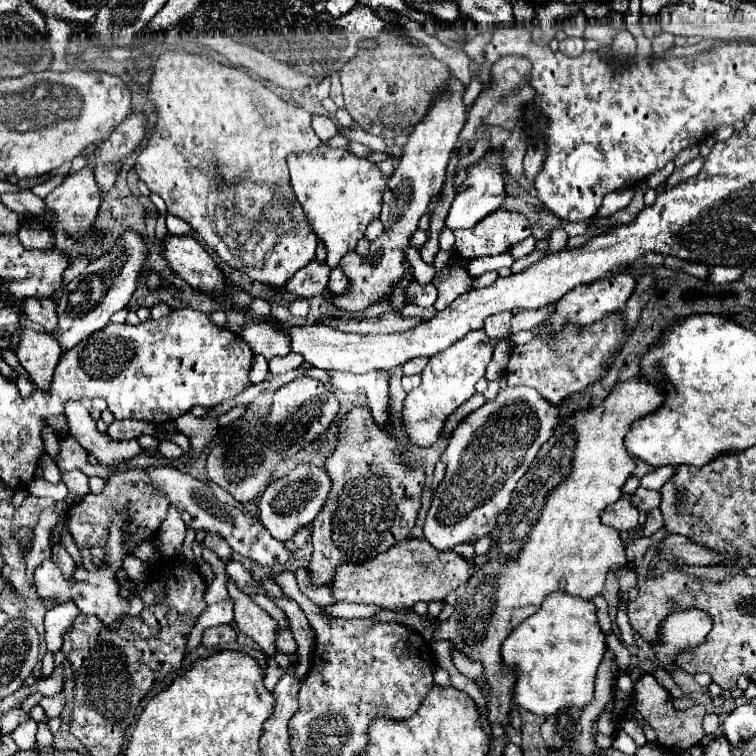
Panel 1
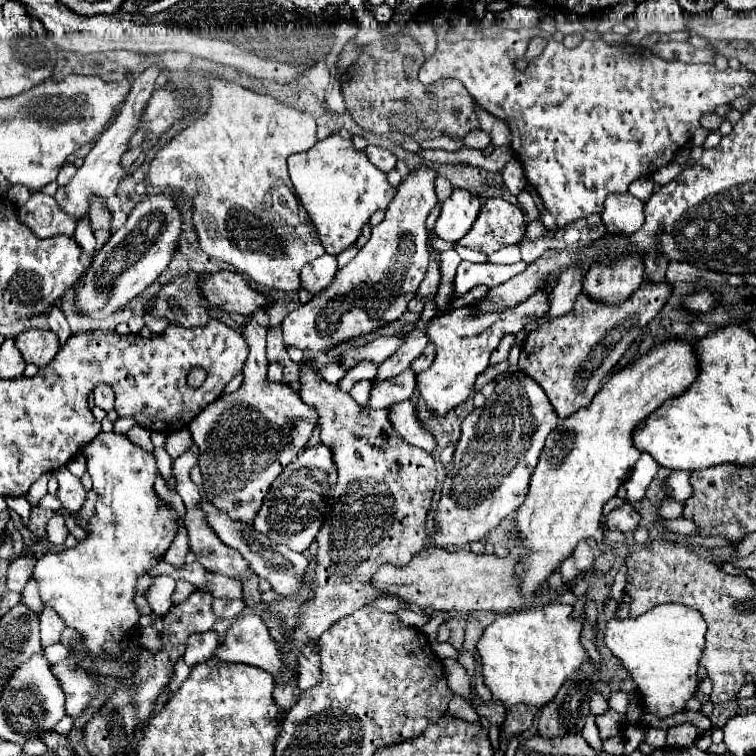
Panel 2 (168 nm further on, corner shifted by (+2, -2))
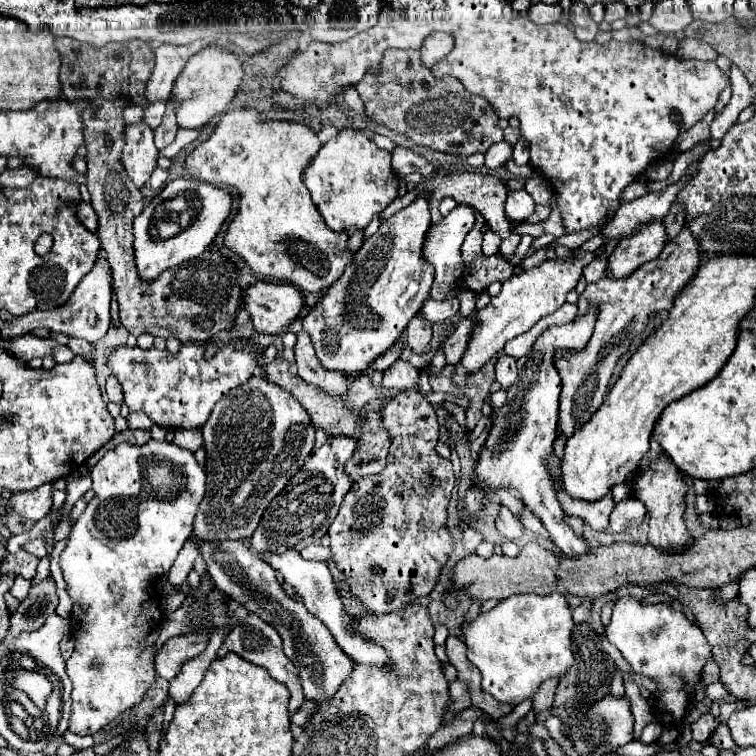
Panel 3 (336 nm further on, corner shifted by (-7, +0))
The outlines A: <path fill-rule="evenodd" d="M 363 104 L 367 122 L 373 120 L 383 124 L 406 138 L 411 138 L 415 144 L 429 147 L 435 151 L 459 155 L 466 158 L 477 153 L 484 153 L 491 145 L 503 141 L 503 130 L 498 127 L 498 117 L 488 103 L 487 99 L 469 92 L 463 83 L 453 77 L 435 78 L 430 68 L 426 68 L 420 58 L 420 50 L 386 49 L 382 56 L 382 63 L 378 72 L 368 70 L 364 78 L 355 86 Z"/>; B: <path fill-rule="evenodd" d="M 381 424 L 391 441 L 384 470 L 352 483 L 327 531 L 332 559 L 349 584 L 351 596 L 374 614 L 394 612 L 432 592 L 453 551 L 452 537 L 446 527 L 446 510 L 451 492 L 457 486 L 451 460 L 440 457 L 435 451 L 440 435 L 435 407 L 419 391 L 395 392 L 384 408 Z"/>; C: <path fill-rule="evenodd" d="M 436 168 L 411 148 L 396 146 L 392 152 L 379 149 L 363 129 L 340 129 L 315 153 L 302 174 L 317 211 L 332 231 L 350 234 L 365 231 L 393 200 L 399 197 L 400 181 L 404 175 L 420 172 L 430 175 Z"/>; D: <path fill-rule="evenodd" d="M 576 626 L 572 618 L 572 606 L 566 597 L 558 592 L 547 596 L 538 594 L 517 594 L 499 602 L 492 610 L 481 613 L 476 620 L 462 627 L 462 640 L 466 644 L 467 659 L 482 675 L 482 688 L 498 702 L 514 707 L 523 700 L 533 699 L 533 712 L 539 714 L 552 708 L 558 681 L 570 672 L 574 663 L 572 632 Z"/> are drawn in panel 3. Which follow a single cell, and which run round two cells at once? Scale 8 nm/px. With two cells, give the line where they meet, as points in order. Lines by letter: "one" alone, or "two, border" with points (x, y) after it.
A: one
B: one
C: two, border (392, 152), (391, 165), (393, 171), (401, 179)
D: two, border (558, 680), (554, 678), (547, 679), (534, 693), (532, 698)

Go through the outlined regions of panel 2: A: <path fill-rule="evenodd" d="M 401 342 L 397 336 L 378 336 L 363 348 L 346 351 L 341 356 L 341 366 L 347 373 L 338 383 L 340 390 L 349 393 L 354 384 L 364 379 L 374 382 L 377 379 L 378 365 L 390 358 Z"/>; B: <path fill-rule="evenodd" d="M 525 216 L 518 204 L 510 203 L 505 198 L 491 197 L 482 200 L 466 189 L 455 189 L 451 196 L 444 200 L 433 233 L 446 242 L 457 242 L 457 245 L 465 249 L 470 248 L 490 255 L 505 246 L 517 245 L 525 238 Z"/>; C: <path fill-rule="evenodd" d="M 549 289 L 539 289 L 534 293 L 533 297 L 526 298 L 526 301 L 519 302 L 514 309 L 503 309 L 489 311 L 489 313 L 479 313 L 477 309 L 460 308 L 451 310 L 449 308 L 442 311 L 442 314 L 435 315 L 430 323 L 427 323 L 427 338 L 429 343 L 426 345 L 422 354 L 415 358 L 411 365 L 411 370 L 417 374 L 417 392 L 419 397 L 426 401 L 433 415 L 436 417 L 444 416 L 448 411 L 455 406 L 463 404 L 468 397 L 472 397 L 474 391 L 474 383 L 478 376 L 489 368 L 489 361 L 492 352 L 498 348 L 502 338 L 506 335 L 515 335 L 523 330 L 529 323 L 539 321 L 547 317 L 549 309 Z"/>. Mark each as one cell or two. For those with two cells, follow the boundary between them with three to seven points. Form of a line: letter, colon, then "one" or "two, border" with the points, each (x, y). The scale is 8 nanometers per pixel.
A: two, border (377, 365), (371, 361), (362, 360), (347, 371)
B: two, border (483, 200), (477, 218), (457, 242)
C: two, border (429, 342), (431, 341), (435, 348), (433, 361), (417, 375)

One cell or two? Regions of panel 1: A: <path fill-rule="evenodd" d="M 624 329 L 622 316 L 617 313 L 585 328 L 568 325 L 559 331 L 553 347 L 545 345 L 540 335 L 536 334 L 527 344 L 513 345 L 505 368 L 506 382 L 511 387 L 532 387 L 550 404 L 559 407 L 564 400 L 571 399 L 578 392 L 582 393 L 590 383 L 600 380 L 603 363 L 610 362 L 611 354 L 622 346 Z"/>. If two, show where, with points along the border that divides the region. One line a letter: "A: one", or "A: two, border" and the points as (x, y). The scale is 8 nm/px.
A: one

